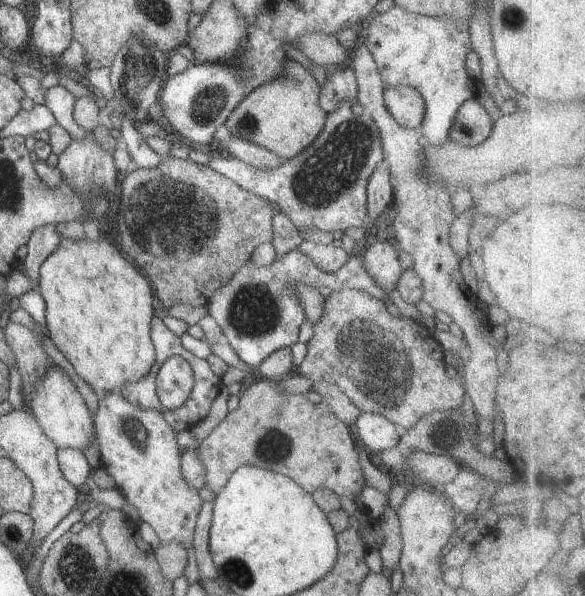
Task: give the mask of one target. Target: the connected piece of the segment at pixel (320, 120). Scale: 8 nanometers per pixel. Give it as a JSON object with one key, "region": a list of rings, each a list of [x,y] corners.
{"region":[[[289,58],[283,74],[267,85],[255,88],[226,119],[230,134],[273,152],[283,160],[298,156],[322,132],[327,113],[319,105],[321,86],[300,63]]]}

